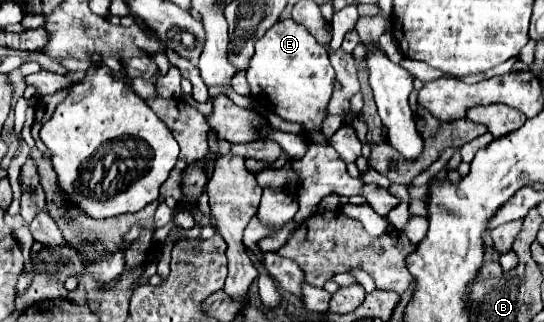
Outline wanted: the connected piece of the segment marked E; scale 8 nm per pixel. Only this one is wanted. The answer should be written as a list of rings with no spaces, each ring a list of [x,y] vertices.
[[[280,19],[274,23],[266,37],[256,43],[256,53],[246,71],[252,97],[264,107],[278,113],[282,119],[302,125],[306,137],[314,143],[328,145],[328,137],[322,133],[322,123],[328,115],[326,107],[334,91],[336,73],[330,65],[326,47],[320,47],[316,39],[296,21]]]

